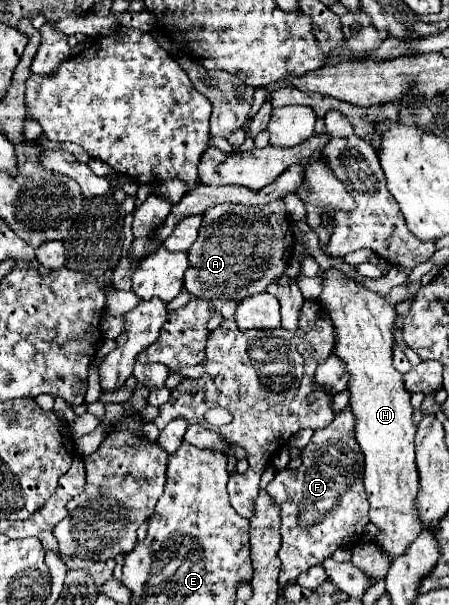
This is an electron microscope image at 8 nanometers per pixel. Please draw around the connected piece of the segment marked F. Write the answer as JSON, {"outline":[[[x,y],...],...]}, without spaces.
{"outline":[[[347,405],[328,427],[314,431],[312,441],[302,449],[300,455],[302,465],[298,469],[276,471],[274,479],[266,487],[272,501],[280,507],[280,519],[282,519],[282,527],[280,527],[282,547],[278,551],[278,557],[282,561],[282,569],[278,577],[280,583],[294,583],[300,573],[318,565],[324,557],[330,557],[338,547],[354,547],[362,539],[364,527],[368,525],[368,497],[362,483],[364,453],[360,451],[360,445],[354,439],[354,427],[356,427],[356,417],[352,415]]]}

